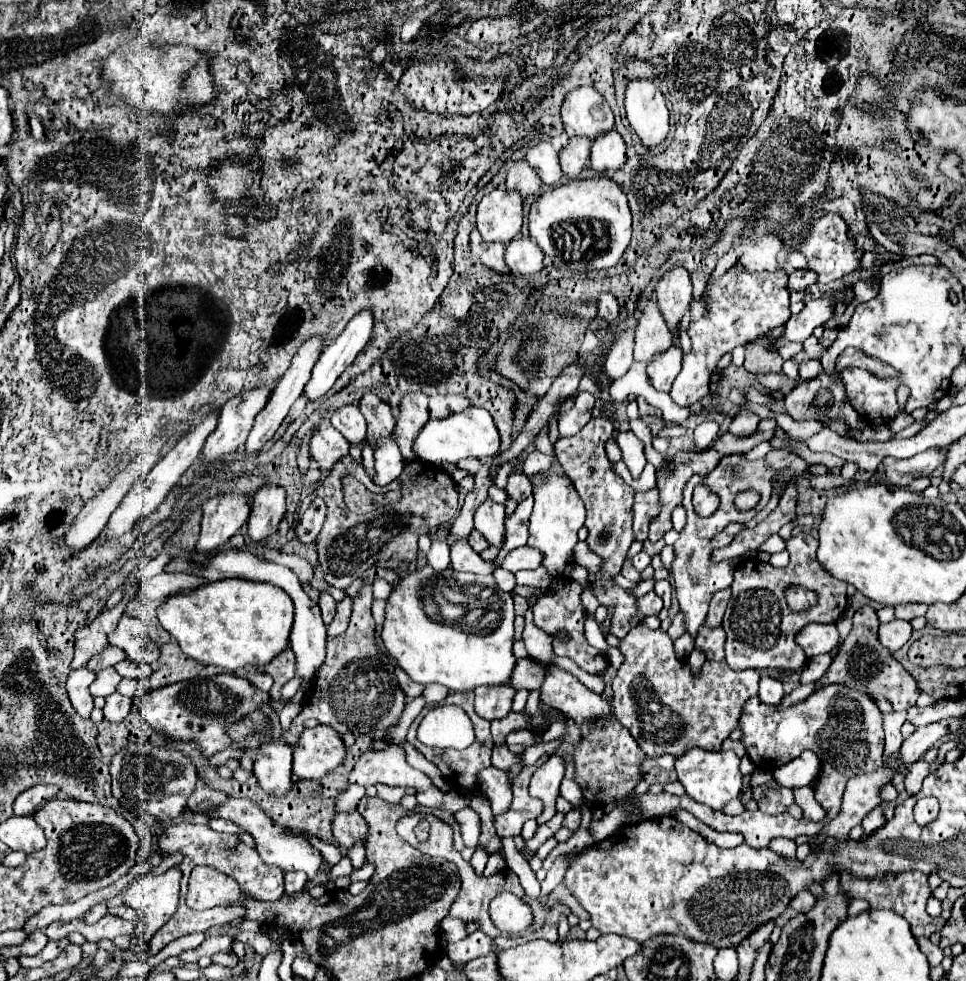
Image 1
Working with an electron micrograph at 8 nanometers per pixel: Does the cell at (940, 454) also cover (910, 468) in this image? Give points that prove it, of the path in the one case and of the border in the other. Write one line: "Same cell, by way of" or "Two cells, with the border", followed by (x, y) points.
Same cell, by way of (925, 460)

